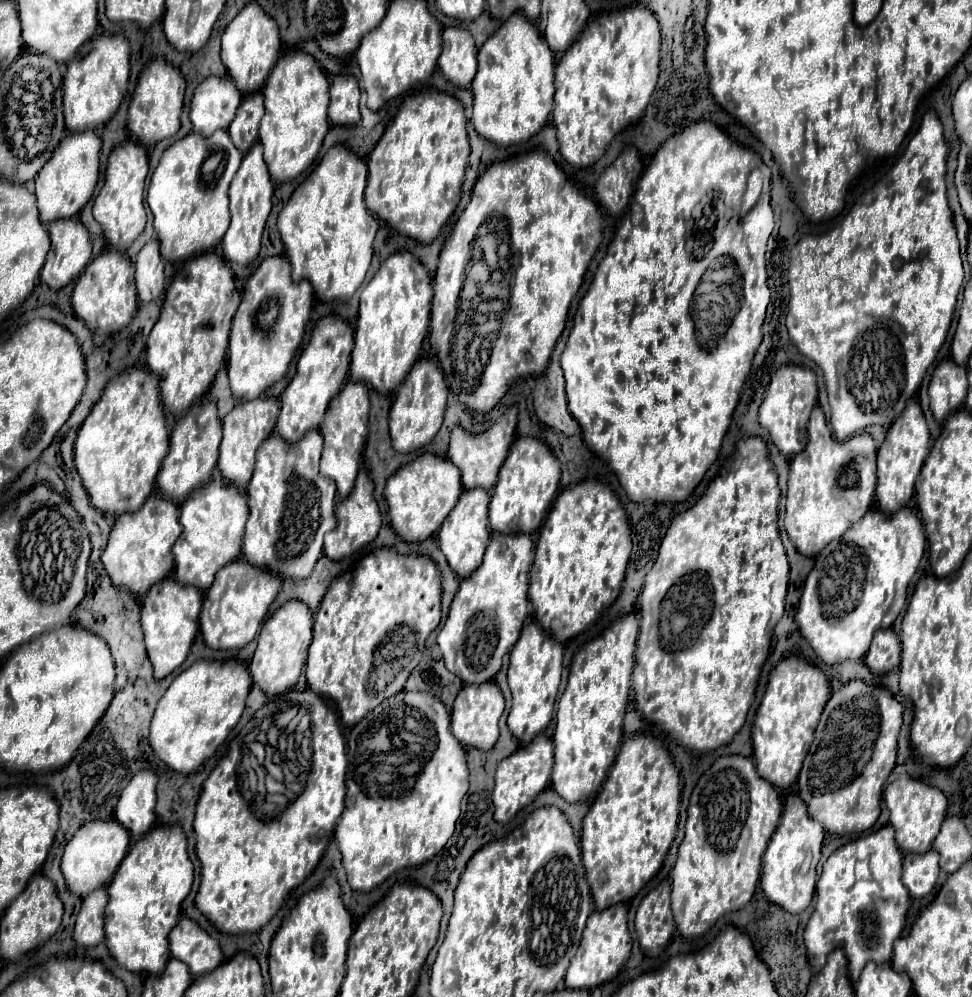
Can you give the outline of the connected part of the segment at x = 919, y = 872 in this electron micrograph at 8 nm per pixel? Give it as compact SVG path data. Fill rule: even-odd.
M934 850L926 854L904 854L902 860L902 882L912 898L928 896L938 880L938 856Z

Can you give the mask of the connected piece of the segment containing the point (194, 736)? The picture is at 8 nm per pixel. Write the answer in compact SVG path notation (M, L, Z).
M198 660L168 686L150 724L154 754L176 772L196 772L228 738L238 724L252 678L248 666L238 660Z

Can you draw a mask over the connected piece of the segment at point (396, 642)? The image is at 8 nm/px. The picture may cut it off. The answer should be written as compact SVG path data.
M378 548L364 556L352 572L332 580L314 616L314 640L308 648L308 688L338 706L346 726L358 724L372 708L398 694L416 664L422 660L426 638L440 622L442 576L430 556L398 554L396 548Z

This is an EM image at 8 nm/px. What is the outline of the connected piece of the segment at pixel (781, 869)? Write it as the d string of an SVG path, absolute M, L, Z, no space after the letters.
M790 794L784 802L784 812L778 822L778 828L772 834L768 848L764 852L762 878L760 878L760 886L766 898L782 906L790 914L804 912L812 902L814 884L816 884L816 864L820 860L824 834L826 832L822 824L808 816L808 806L800 800L800 796Z

